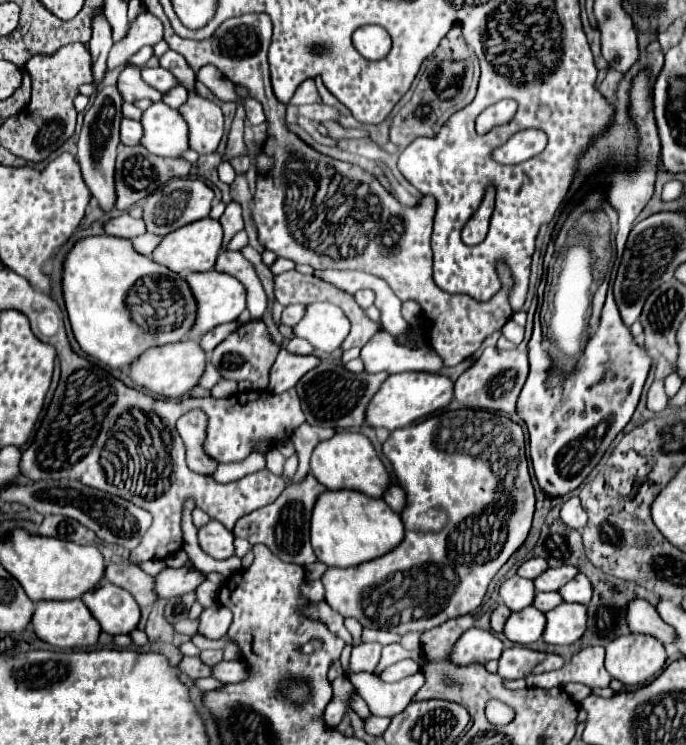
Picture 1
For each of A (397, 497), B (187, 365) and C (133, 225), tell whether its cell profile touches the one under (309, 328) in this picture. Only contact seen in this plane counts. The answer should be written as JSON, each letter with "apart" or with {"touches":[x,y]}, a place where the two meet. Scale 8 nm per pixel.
{"A":"apart","B":"apart","C":"apart"}

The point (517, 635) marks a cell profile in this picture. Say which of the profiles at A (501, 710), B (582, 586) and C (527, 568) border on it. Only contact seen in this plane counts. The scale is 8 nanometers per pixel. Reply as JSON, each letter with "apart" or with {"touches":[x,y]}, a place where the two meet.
{"A":"apart","B":"apart","C":"apart"}

